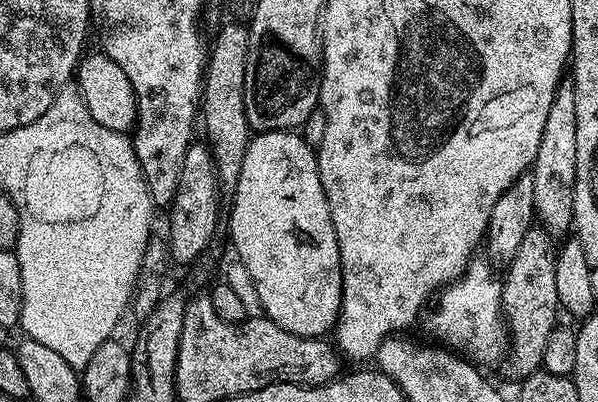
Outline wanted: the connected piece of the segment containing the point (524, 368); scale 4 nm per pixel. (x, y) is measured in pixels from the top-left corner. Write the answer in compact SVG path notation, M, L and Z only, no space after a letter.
M532 225L517 248L517 256L506 267L507 278L503 283L503 320L509 335L509 362L511 370L519 380L529 377L543 365L543 353L550 333L556 330L561 307L557 300L557 284L553 277L555 271L556 247L551 246L552 235L542 226Z

